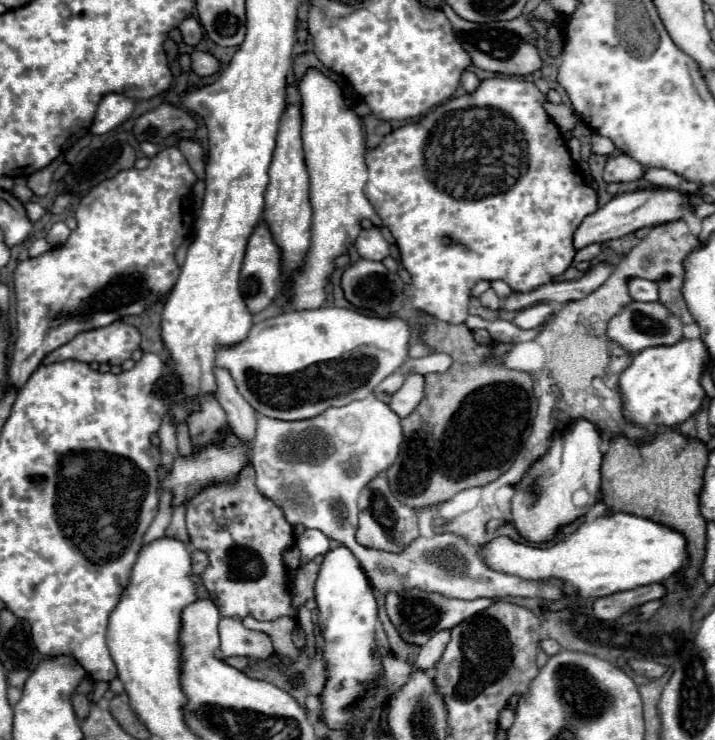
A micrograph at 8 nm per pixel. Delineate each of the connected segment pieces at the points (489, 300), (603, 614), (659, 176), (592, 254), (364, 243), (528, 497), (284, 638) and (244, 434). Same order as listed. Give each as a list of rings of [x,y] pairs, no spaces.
[[[489,288],[487,292],[483,292],[481,296],[479,296],[479,300],[481,300],[481,304],[485,306],[485,308],[491,308],[491,310],[497,310],[497,308],[501,308],[501,300],[497,298],[497,294]]]
[[[647,584],[647,586],[627,590],[627,592],[615,592],[611,596],[597,598],[595,604],[593,604],[593,612],[595,612],[597,618],[617,620],[619,616],[627,614],[631,608],[637,608],[643,602],[661,598],[663,592],[665,592],[665,588],[659,586],[659,584]]]
[[[647,168],[643,172],[643,178],[647,182],[653,182],[653,184],[659,184],[665,188],[679,188],[685,182],[681,176],[677,176],[671,170],[665,170],[665,168]]]
[[[593,243],[581,250],[578,250],[571,266],[576,266],[579,262],[582,261],[593,260],[602,252],[602,250],[603,249],[601,243]]]
[[[371,226],[369,230],[361,230],[361,234],[355,240],[355,250],[361,258],[367,260],[383,260],[389,256],[389,244],[383,238],[381,230]]]
[[[587,420],[573,422],[565,432],[551,440],[551,448],[541,460],[533,462],[525,480],[515,488],[511,522],[519,528],[521,536],[529,542],[547,542],[553,538],[559,526],[585,516],[589,506],[599,500],[601,486],[601,462],[599,450],[603,438],[595,424]]]
[[[247,616],[243,620],[243,626],[267,634],[271,638],[277,654],[281,654],[285,658],[291,658],[291,660],[295,660],[299,656],[293,640],[291,640],[291,634],[295,630],[295,620],[287,620],[287,616],[283,616],[283,618],[271,620],[271,622],[259,622],[259,620]]]
[[[215,368],[215,376],[217,376],[217,392],[215,392],[215,398],[219,400],[221,408],[225,410],[227,422],[229,422],[231,430],[235,432],[235,436],[239,440],[251,442],[253,436],[255,436],[255,426],[257,426],[255,410],[237,392],[235,382],[233,382],[233,378],[231,378],[231,374],[227,370]]]

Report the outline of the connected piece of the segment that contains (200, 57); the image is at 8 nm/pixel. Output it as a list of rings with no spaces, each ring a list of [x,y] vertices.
[[[195,50],[191,54],[191,66],[193,66],[193,72],[197,76],[211,76],[213,72],[219,70],[219,60],[213,54],[209,54],[209,52]]]

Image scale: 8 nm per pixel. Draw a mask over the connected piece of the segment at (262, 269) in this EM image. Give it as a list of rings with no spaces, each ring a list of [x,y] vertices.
[[[261,222],[253,230],[253,234],[247,242],[245,260],[241,266],[241,294],[243,294],[243,300],[249,308],[249,312],[257,314],[257,312],[265,310],[273,302],[273,298],[279,294],[279,286],[281,286],[281,250],[273,242],[267,224]]]

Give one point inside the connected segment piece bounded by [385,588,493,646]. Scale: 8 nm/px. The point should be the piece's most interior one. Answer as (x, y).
(417, 615)

